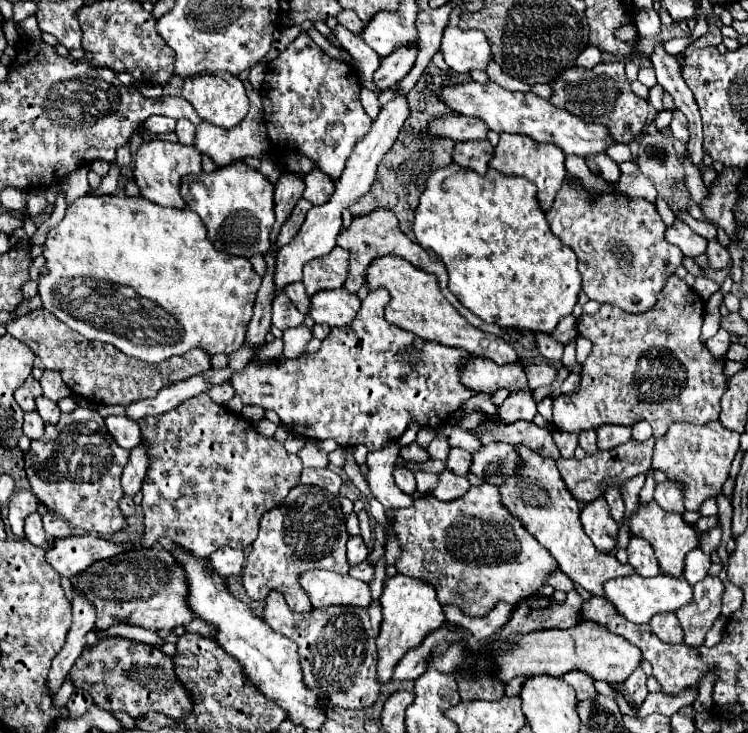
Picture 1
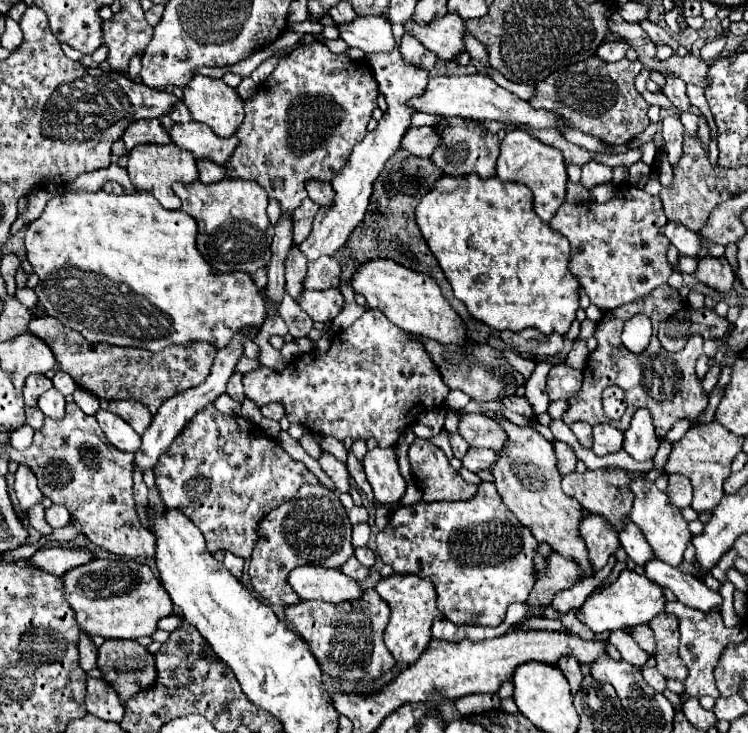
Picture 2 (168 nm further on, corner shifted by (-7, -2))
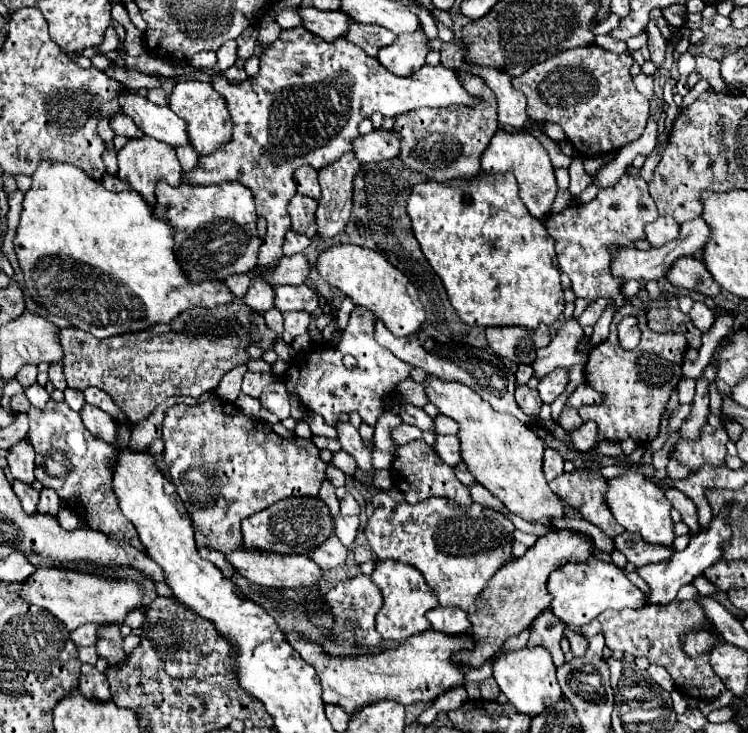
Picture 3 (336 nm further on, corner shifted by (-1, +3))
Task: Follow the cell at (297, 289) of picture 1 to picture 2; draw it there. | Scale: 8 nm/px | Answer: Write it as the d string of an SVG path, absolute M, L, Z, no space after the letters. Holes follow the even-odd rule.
M292 246L292 252L286 260L286 292L298 300L304 290L304 280L306 280L306 264L308 260L298 252L296 246Z

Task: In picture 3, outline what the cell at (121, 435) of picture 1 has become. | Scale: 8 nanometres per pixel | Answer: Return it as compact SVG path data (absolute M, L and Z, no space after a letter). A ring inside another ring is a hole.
M84 405L82 411L80 411L80 417L82 417L86 429L92 435L96 435L96 437L112 443L112 439L116 435L116 421L110 415L104 415L104 411L100 411L98 407Z

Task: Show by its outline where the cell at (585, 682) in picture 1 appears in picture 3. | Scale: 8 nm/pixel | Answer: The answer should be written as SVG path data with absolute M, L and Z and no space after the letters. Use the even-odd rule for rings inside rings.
M544 609L530 625L528 647L542 645L544 649L548 649L552 653L554 665L560 667L560 665L564 665L564 653L560 651L562 631L564 631L564 623L560 623L560 619L556 619L550 609Z

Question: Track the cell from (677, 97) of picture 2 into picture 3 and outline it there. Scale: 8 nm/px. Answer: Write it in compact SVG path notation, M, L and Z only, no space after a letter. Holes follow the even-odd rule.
M648 21L646 25L646 35L648 35L648 49L650 49L650 59L654 61L654 65L662 65L664 63L664 53L666 53L666 39L662 37L660 29L656 27L654 21Z

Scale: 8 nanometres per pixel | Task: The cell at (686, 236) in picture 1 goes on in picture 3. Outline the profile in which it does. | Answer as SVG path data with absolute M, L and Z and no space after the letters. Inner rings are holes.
M660 216L656 221L652 221L646 225L646 241L650 243L650 247L662 247L668 241L676 239L680 225L672 219L672 217Z

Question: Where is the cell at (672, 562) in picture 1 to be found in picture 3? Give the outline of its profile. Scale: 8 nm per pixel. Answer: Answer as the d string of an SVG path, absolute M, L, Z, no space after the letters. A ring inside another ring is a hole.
M624 471L614 479L608 479L608 491L604 495L606 505L610 507L614 519L632 533L640 533L644 541L648 543L660 543L660 545L672 545L674 541L674 523L670 519L670 501L666 499L664 491L656 487L652 481L648 481L638 471Z

